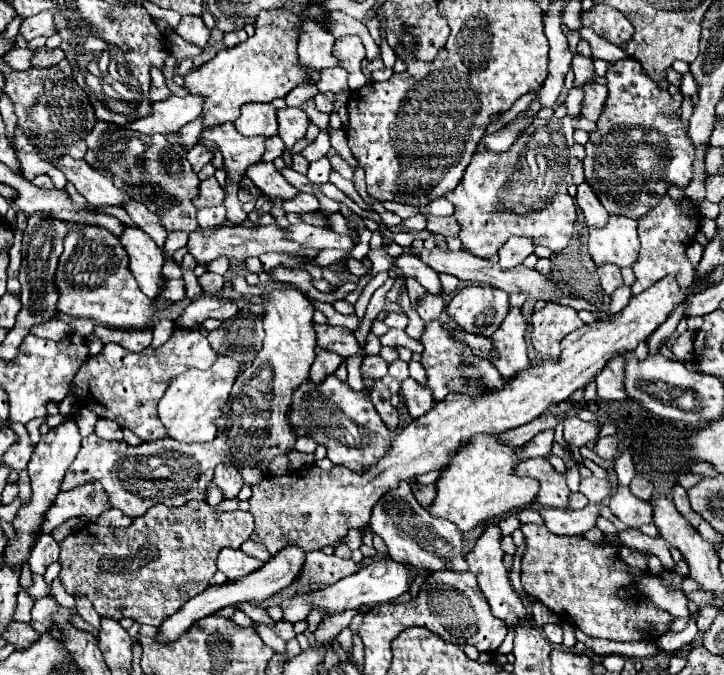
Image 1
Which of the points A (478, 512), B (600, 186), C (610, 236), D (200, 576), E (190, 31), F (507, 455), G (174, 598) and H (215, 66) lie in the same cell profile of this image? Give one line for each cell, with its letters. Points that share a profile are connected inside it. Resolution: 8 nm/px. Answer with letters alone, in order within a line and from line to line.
A F
B
C
D G
E
H

